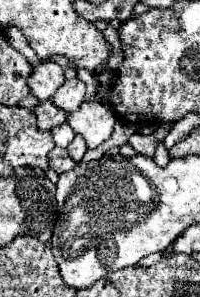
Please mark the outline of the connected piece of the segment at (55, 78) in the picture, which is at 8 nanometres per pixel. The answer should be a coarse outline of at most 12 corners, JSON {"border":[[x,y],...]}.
{"border":[[44,61],[28,77],[30,91],[50,99],[64,83],[64,69]]}

